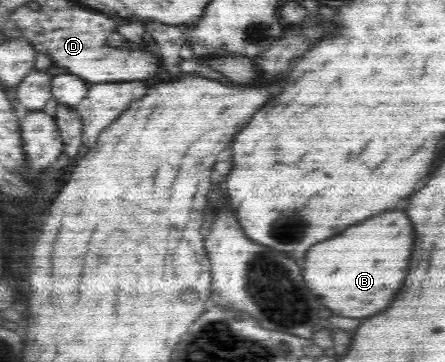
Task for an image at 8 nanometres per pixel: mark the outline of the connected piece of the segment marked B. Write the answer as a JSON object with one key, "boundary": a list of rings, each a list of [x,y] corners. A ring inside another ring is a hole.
{"boundary":[[[387,211],[341,235],[317,243],[305,257],[303,277],[317,301],[343,317],[369,317],[383,311],[401,289],[413,249],[413,223],[405,211]]]}

